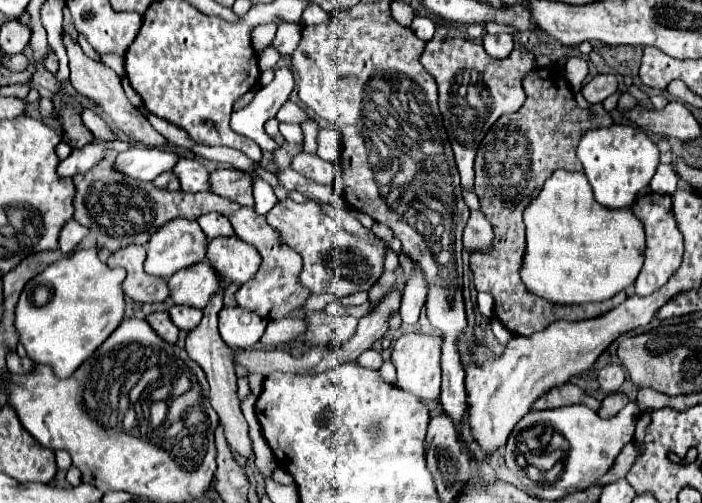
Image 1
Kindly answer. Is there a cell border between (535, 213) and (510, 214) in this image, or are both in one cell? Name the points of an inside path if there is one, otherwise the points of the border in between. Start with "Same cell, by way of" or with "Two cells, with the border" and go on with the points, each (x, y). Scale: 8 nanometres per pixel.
Two cells, with the border (583, 171), (568, 172), (562, 169), (556, 170), (546, 180), (540, 195), (524, 212), (526, 253), (520, 274), (527, 289), (532, 293)

